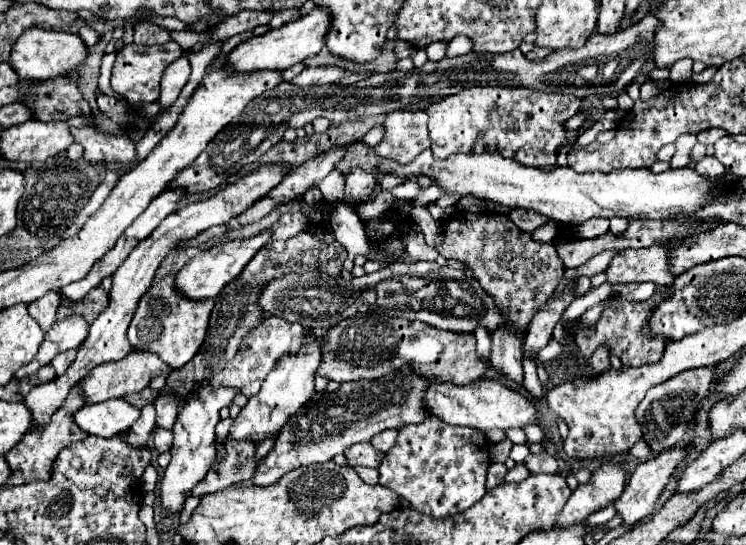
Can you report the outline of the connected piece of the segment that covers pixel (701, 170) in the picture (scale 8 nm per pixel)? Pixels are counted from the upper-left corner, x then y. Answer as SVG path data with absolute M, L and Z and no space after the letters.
M705 156L703 160L699 160L699 162L695 164L695 172L701 174L701 176L705 176L705 178L719 180L719 176L723 176L725 168L723 168L723 164L721 164L719 160L715 160L713 156Z

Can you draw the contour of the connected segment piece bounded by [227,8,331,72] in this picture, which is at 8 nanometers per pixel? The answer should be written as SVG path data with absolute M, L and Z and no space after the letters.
M315 8L309 14L301 16L295 22L289 22L277 30L269 30L263 36L253 36L251 40L241 42L229 56L227 62L235 72L255 72L255 70L285 70L293 64L303 62L309 56L315 56L325 46L325 38L331 30L331 14L325 8Z

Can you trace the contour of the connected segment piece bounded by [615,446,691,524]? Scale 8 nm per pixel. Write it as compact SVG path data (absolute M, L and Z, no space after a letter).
M675 446L675 448L669 448L667 452L661 452L659 456L651 458L651 460L639 464L639 466L635 468L635 472L633 472L631 478L629 478L627 488L623 490L623 494L621 494L619 500L615 502L617 514L623 516L623 524L637 524L641 518L653 514L655 504L657 504L661 492L665 490L669 478L675 474L677 466L687 458L689 450L691 450L691 446Z

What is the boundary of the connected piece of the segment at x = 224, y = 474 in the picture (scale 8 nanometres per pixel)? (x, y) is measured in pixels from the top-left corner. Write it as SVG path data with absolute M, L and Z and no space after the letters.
M227 438L225 460L215 462L211 466L211 472L205 476L203 484L195 486L193 496L221 492L231 484L237 484L237 480L249 480L251 472L255 472L255 464L259 464L259 460L255 460L253 454L255 444L231 444L231 438Z

